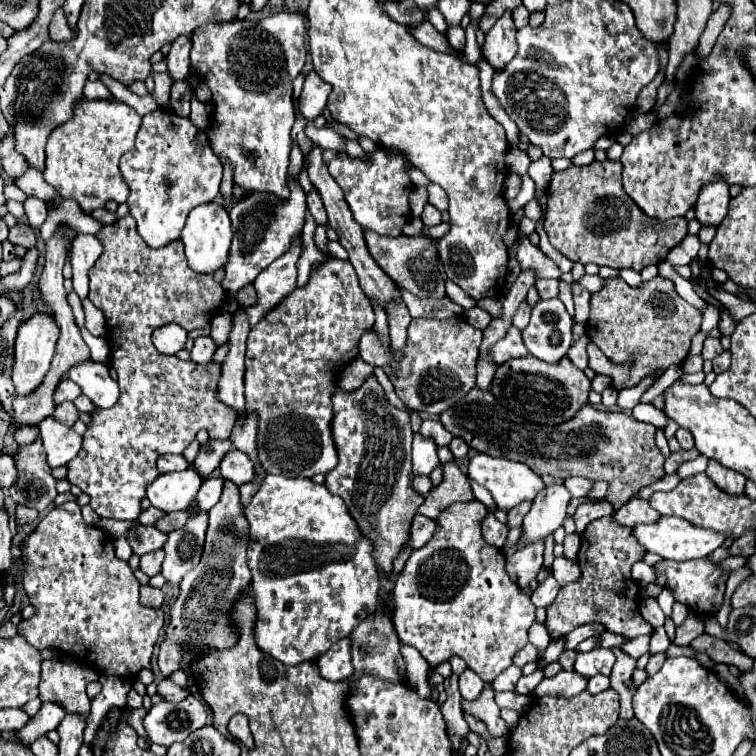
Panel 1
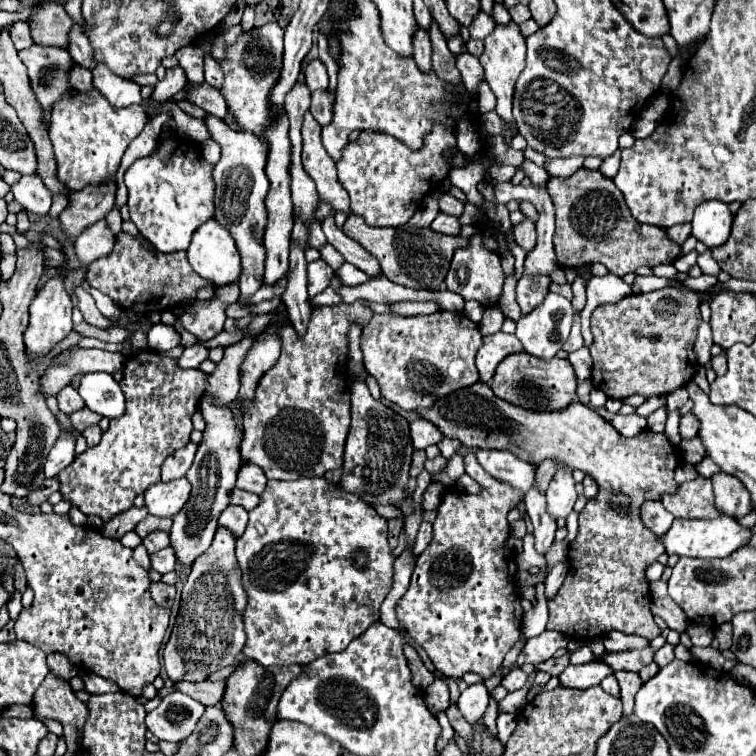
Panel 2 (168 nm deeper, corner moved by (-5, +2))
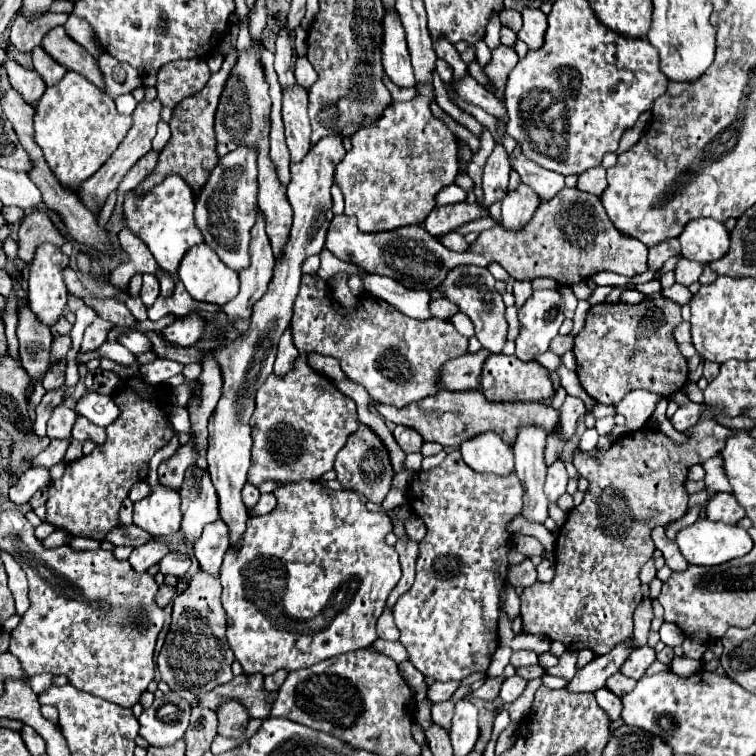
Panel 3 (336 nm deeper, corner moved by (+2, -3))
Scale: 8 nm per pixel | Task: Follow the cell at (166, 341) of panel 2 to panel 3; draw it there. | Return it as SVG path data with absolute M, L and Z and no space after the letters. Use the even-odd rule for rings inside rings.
M143 332L123 334L123 336L119 336L119 342L121 342L127 350L131 350L133 354L143 354L143 352L151 352L151 350L153 350L151 340L149 340Z

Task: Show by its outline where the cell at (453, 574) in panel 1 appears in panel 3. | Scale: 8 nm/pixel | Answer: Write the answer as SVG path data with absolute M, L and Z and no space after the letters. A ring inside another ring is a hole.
M453 450L439 468L429 474L415 474L409 486L409 504L415 514L423 518L427 536L419 544L415 582L393 606L393 618L401 632L399 640L407 648L411 664L439 682L463 680L469 674L485 672L499 646L495 622L499 618L499 594L507 578L507 552L511 548L511 538L505 526L523 508L523 486L515 474L495 476L471 470L463 462L459 450Z

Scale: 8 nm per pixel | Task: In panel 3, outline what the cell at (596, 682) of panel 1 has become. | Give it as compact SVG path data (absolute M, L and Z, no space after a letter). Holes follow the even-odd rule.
M599 688L593 694L597 698L597 704L609 714L611 720L617 720L621 716L621 700L613 692L609 692L607 688Z

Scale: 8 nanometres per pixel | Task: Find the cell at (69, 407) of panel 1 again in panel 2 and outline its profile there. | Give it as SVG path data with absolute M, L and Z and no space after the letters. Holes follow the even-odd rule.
M86 407L70 415L72 425L74 425L80 433L82 433L86 427L90 427L90 425L98 425L98 423L100 423L100 419L102 419L102 417L98 417L96 413L92 413L92 411L90 411L90 409L86 409Z

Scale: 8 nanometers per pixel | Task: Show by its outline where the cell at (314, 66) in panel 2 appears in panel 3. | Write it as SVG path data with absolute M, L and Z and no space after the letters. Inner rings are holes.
M297 58L295 78L297 78L297 84L307 88L307 90L311 88L311 84L317 82L317 72L315 72L315 68L311 66L311 62L307 58Z

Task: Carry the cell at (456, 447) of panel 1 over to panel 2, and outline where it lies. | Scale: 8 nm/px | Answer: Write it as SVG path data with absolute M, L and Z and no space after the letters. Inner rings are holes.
M446 437L438 443L438 449L440 449L440 455L442 455L442 457L452 457L452 455L458 451L458 447L460 447L460 441L446 439Z

